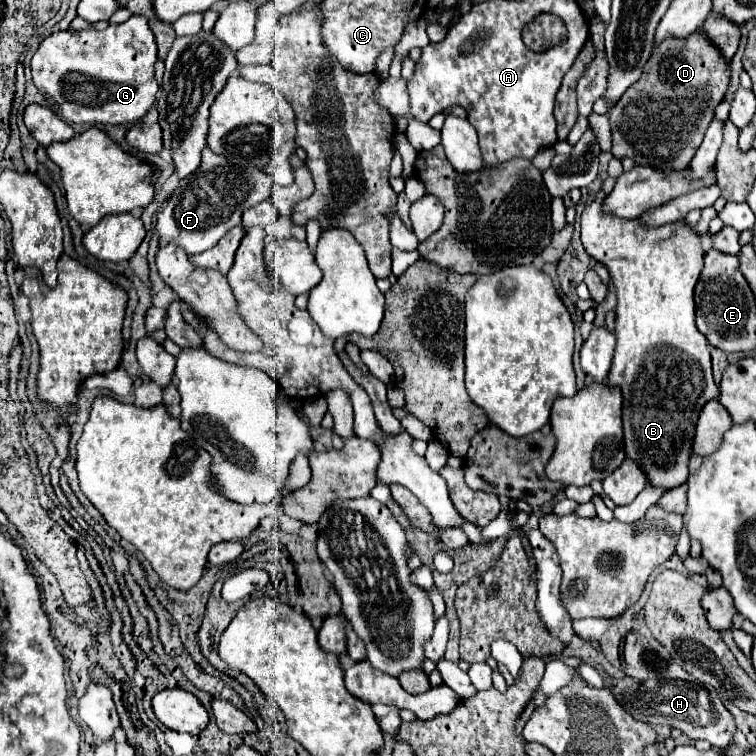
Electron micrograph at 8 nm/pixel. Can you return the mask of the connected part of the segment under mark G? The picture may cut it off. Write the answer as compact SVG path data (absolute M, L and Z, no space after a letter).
M145 16L107 26L103 32L55 32L31 58L33 84L55 100L59 116L69 124L135 124L155 102L159 84L153 78L157 44Z

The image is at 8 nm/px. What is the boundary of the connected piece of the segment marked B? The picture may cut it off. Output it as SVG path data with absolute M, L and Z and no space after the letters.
M597 192L597 198L587 204L581 216L581 242L587 254L609 270L619 300L615 308L617 348L607 386L617 386L623 392L623 434L627 458L641 466L649 486L669 490L687 482L697 418L703 406L719 396L719 388L711 374L711 356L707 350L709 344L695 324L693 288L703 270L705 252L699 236L687 224L675 222L661 228L645 228L637 220L623 220L603 214L603 198L605 194Z

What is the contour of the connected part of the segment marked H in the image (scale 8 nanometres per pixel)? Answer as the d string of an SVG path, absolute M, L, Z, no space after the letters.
M573 656L562 657L561 660L567 662L569 666L579 666L579 664L593 666L601 674L605 688L609 688L609 692L617 698L617 702L639 722L645 722L645 724L651 724L651 726L665 724L665 726L677 728L693 740L707 740L715 748L725 748L725 746L731 744L731 738L733 738L733 732L735 732L735 720L729 714L729 710L723 706L723 702L719 700L715 690L697 686L695 682L687 682L687 680L665 680L665 682L661 682L661 680L635 680L635 678L629 678L629 676L613 678L593 658Z

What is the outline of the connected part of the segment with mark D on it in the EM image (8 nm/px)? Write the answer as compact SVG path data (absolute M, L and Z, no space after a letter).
M693 32L687 38L665 38L651 54L641 78L619 98L619 102L609 110L611 122L611 154L619 160L633 158L641 166L659 166L663 174L683 172L697 148L703 142L705 130L713 120L713 110L719 106L729 84L729 64L721 58L715 46L701 34Z

